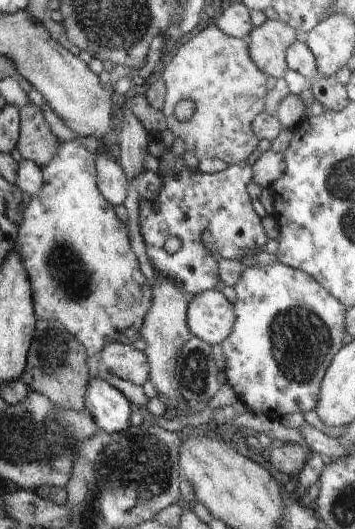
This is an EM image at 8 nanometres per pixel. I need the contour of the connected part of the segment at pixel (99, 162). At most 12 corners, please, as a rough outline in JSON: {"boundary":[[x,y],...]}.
{"boundary":[[97,154],[97,186],[123,204],[127,178],[119,161]]}

